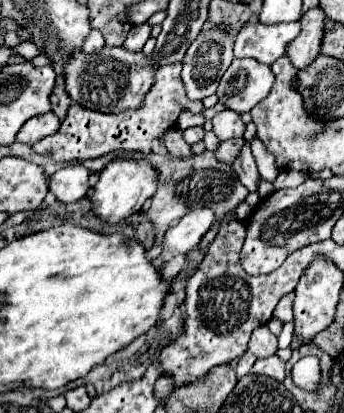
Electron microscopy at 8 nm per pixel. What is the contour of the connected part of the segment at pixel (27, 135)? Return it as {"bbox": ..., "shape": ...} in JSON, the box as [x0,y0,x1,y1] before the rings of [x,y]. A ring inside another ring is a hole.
{"bbox":[17,113,59,145],"shape":[[[45,113],[43,117],[33,117],[31,121],[27,121],[27,125],[23,125],[23,129],[17,133],[17,141],[33,145],[35,141],[53,135],[57,131],[59,131],[59,119],[55,117],[55,113]]]}

